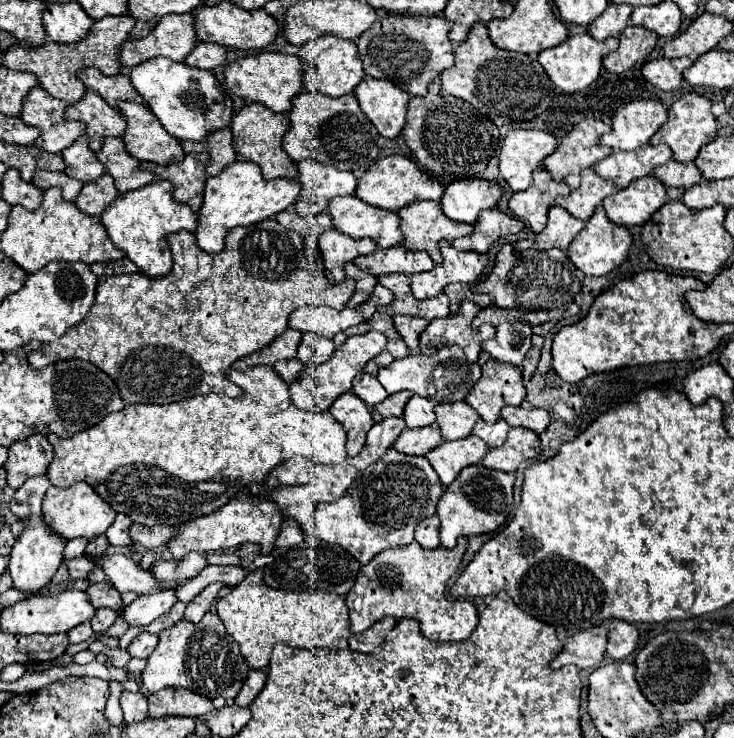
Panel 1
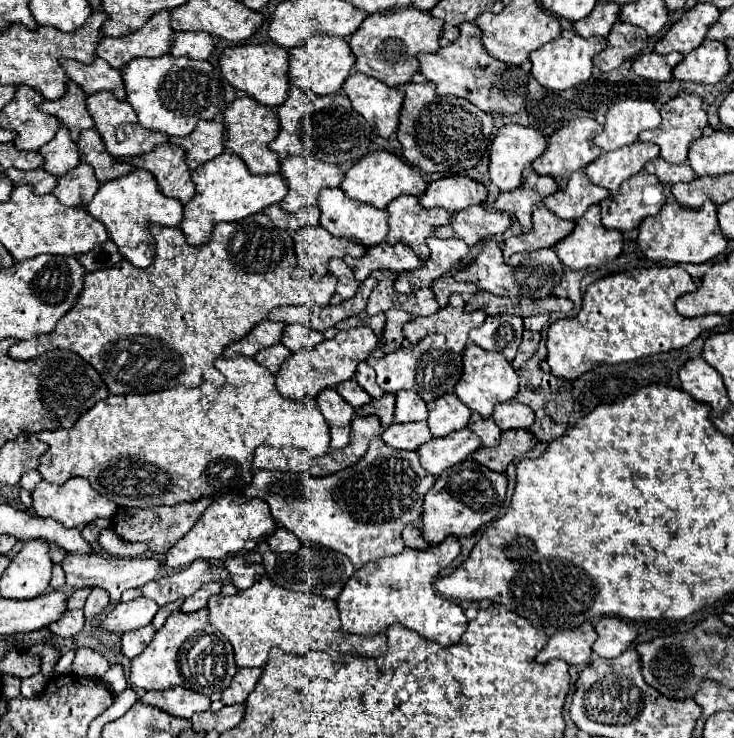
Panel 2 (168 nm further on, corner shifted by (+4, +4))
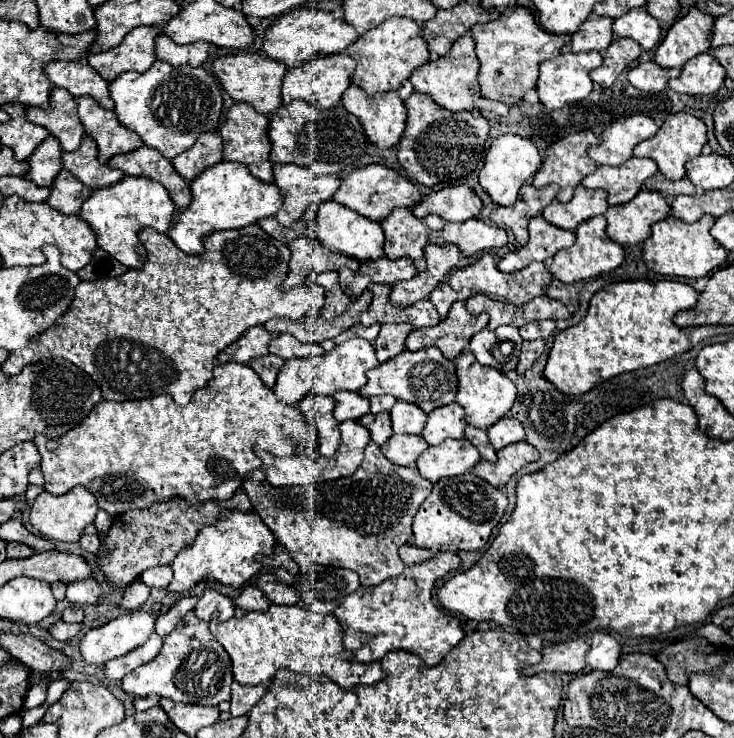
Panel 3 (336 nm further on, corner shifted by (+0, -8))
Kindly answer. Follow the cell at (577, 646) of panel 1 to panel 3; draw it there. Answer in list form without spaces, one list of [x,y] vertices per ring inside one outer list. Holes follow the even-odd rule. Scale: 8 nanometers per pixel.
[[[575,638],[575,640],[567,640],[567,642],[559,642],[559,644],[551,644],[545,646],[541,650],[543,660],[535,666],[529,666],[527,670],[523,670],[527,676],[535,676],[539,672],[571,672],[571,674],[583,674],[587,672],[587,652],[591,650],[591,646],[583,640],[583,638]]]

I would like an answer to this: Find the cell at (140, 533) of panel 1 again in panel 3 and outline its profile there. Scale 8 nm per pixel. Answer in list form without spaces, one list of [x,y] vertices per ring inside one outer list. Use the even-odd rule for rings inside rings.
[[[240,488],[226,500],[211,500],[211,502],[193,506],[181,498],[171,498],[169,502],[157,504],[145,510],[135,510],[135,512],[125,512],[123,516],[115,516],[109,534],[101,538],[99,566],[103,568],[105,576],[115,586],[125,586],[133,582],[145,568],[159,566],[159,564],[171,564],[173,558],[183,548],[189,548],[189,544],[195,542],[201,528],[211,526],[221,520],[223,508],[237,508],[242,512],[253,510],[248,496]]]

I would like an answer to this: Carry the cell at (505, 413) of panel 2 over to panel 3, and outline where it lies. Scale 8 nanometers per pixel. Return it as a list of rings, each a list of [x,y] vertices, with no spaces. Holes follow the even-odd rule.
[[[507,414],[501,420],[497,420],[497,424],[487,430],[487,434],[489,434],[489,440],[491,440],[493,448],[501,450],[501,448],[505,448],[509,444],[521,442],[525,438],[525,428],[517,418]]]

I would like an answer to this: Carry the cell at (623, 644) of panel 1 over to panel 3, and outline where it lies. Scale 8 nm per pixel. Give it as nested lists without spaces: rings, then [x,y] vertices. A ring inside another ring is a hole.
[[[595,632],[591,638],[591,654],[587,654],[587,664],[593,670],[611,672],[619,664],[621,644],[607,632]]]

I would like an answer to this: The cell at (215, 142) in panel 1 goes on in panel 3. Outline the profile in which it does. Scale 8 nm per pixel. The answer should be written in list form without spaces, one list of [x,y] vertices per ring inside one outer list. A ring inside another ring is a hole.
[[[205,132],[187,152],[173,158],[173,166],[185,180],[193,180],[205,168],[221,160],[221,136],[215,132]]]

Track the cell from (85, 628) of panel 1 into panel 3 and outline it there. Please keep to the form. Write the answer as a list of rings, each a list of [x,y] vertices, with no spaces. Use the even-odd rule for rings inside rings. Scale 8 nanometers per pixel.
[[[59,620],[59,622],[55,622],[51,628],[49,628],[49,632],[51,632],[51,636],[55,638],[55,640],[61,640],[61,642],[71,642],[79,632],[81,632],[81,624],[67,624],[67,622],[63,622],[63,620]]]

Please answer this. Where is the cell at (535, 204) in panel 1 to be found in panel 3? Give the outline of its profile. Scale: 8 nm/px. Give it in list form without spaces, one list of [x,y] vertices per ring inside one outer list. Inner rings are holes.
[[[525,184],[519,192],[519,200],[513,206],[499,206],[493,214],[491,220],[497,226],[505,226],[511,230],[519,242],[519,246],[525,246],[529,240],[527,224],[533,216],[539,216],[545,206],[555,202],[555,196],[559,192],[559,186],[549,184],[545,188],[535,188],[533,184]]]

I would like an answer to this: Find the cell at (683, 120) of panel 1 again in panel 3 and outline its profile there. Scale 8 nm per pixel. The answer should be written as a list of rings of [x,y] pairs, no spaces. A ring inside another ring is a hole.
[[[677,112],[677,114],[671,114],[663,122],[657,136],[637,144],[633,154],[637,158],[653,158],[663,176],[667,176],[669,180],[679,180],[679,178],[685,176],[685,162],[699,156],[705,144],[707,144],[707,126],[705,126],[705,122],[701,118],[695,118],[695,116],[687,114],[687,112]]]

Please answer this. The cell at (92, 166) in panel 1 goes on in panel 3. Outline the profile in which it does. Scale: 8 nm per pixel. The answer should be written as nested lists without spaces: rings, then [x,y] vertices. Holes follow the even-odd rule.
[[[47,136],[29,158],[29,172],[25,178],[39,186],[51,186],[57,174],[63,170],[63,148],[55,136]]]

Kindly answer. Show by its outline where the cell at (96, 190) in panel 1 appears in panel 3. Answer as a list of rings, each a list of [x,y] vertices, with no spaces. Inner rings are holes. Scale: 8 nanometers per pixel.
[[[61,170],[55,178],[55,184],[51,186],[47,204],[63,214],[79,214],[83,200],[87,200],[91,194],[93,190],[83,186],[83,182],[79,182],[69,170]]]

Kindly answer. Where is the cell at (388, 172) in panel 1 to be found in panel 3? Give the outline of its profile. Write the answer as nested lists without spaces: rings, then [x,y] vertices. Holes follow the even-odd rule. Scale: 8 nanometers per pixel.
[[[369,164],[367,168],[359,168],[359,170],[351,172],[349,176],[345,176],[345,180],[341,182],[341,186],[333,198],[339,204],[345,204],[347,208],[359,212],[361,216],[381,222],[399,206],[407,206],[407,208],[417,206],[423,196],[419,192],[419,188],[411,180],[401,176],[397,170],[391,170],[383,164]]]

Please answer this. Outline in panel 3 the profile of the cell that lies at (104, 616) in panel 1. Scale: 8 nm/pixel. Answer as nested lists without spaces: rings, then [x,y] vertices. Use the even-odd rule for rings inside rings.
[[[81,580],[79,584],[67,586],[67,600],[79,606],[97,606],[101,604],[103,590],[95,580]]]

